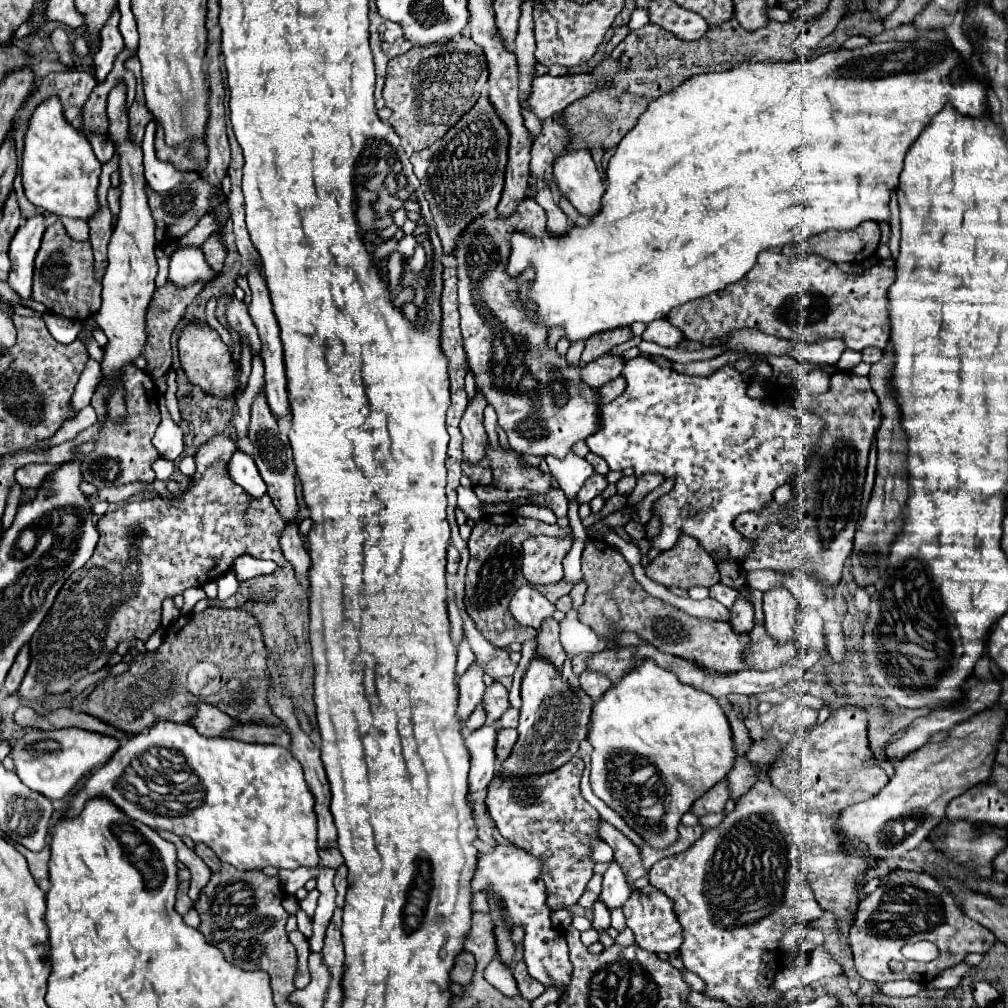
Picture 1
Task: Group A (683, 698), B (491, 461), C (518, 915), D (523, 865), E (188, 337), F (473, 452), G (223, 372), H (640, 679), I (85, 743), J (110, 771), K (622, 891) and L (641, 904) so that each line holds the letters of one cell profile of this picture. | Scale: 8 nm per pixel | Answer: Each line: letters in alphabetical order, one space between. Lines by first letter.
A H
B
C D
E G
F
I
J
K
L

